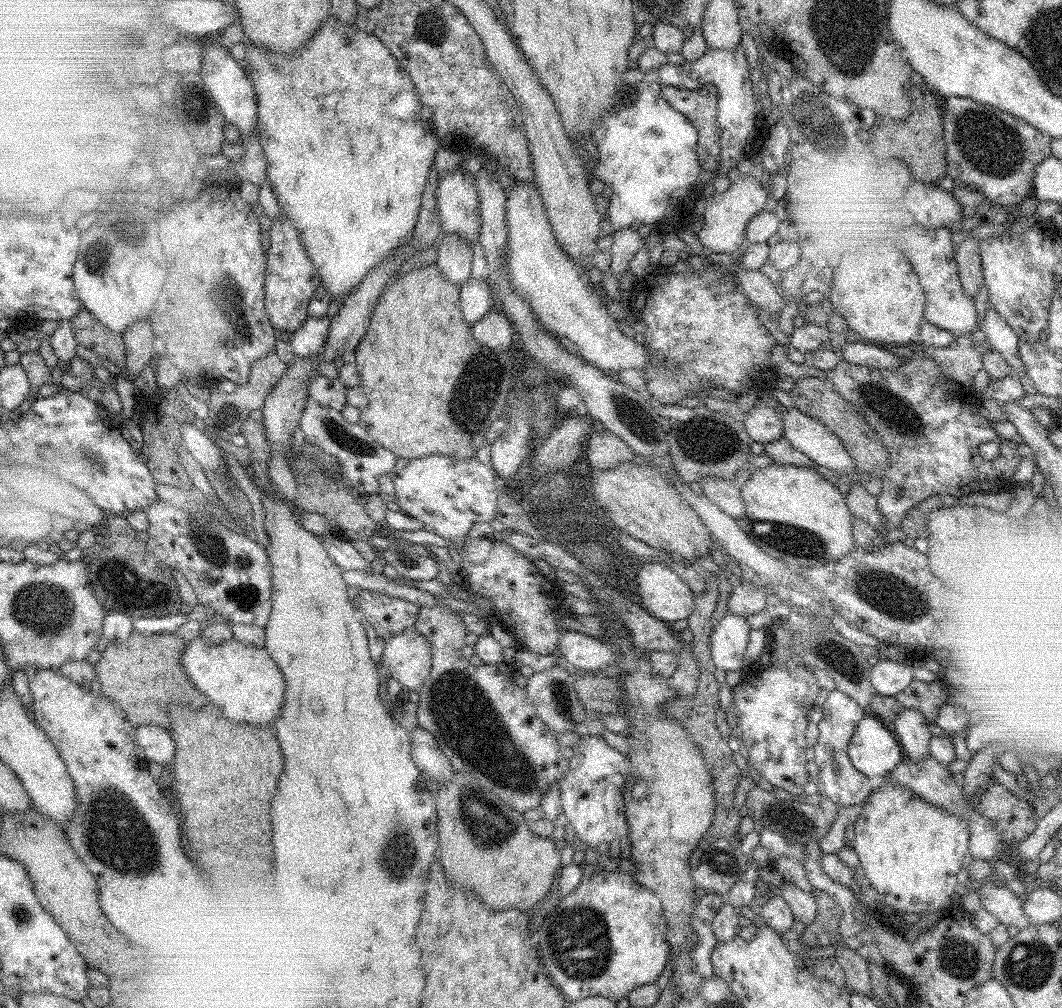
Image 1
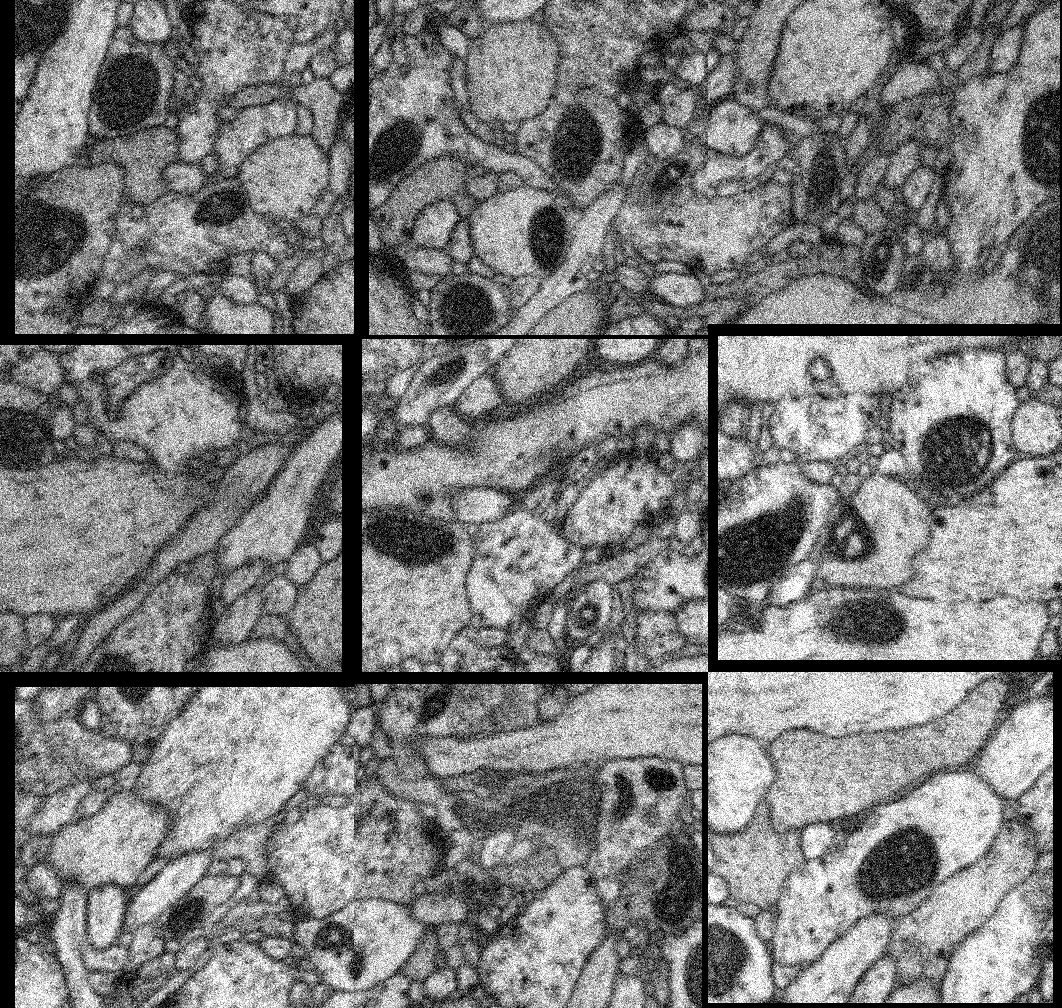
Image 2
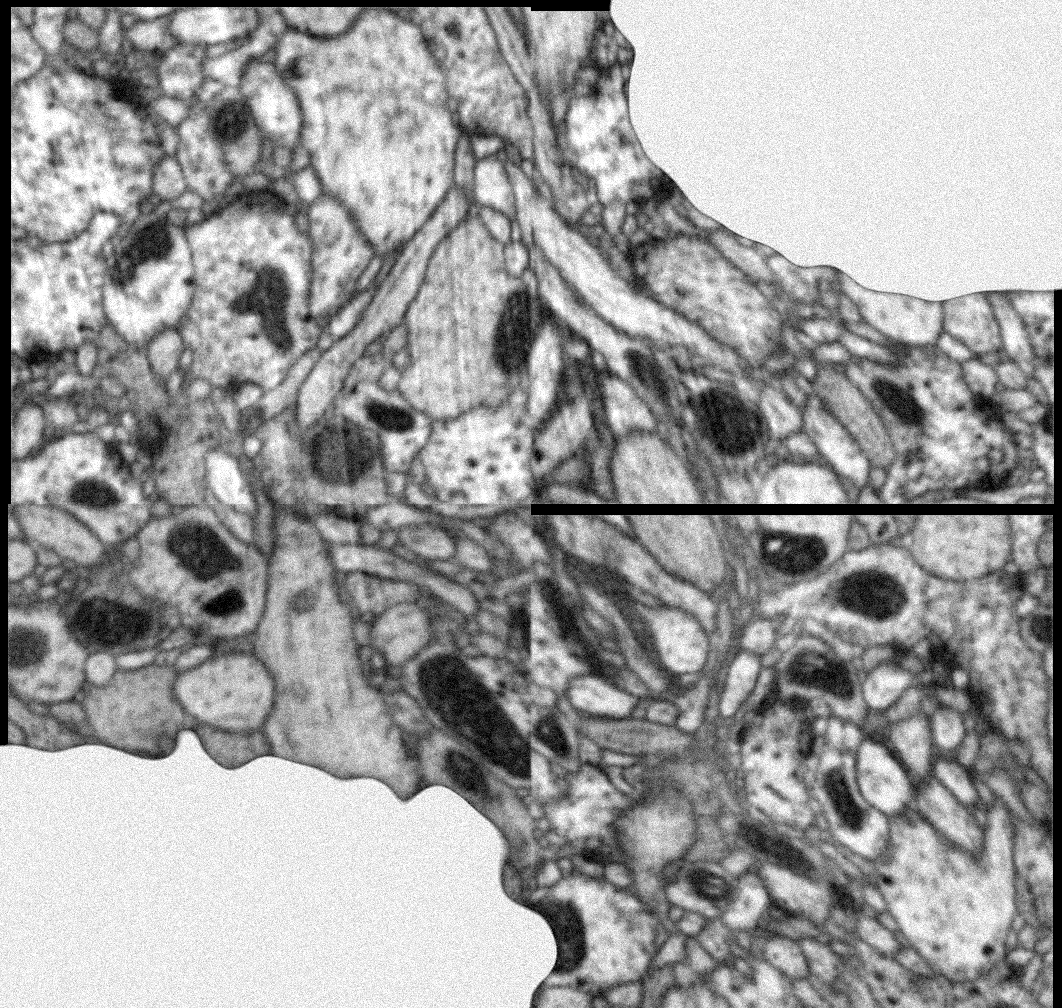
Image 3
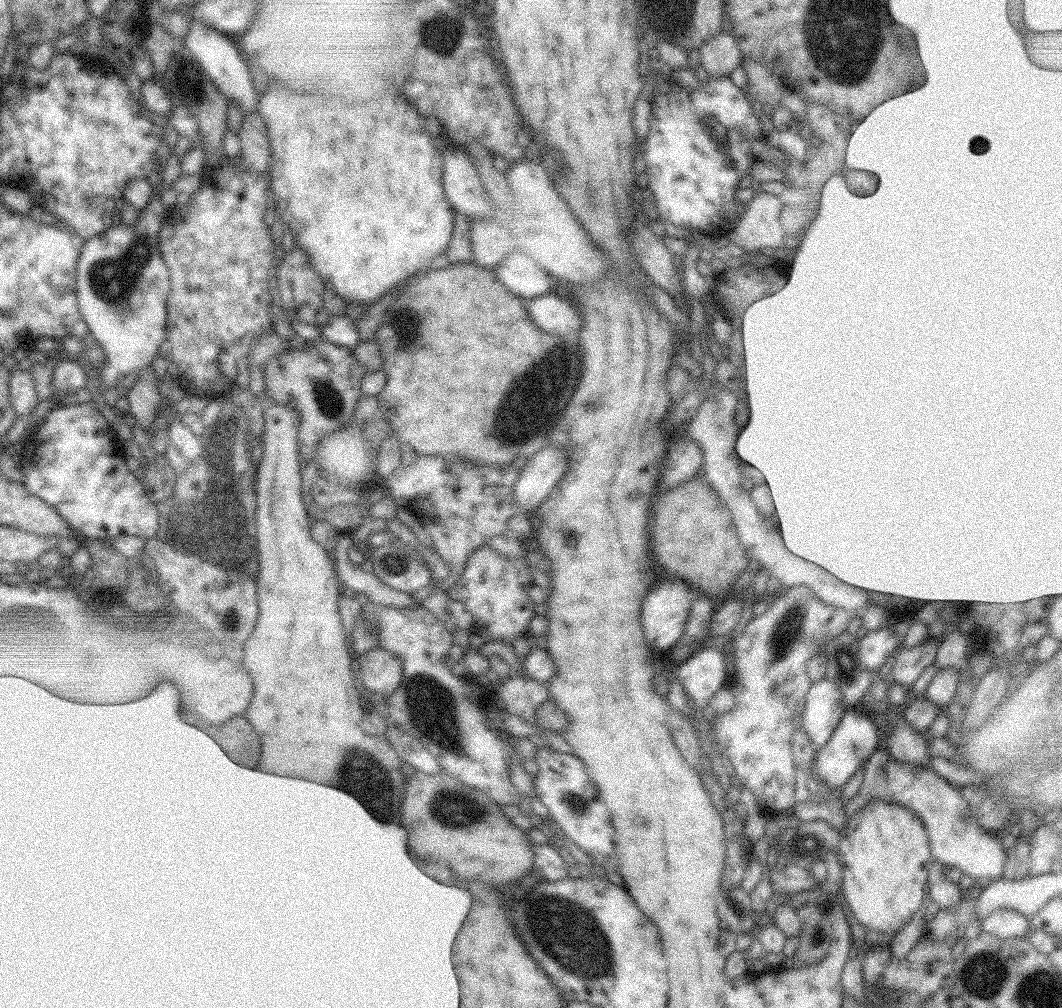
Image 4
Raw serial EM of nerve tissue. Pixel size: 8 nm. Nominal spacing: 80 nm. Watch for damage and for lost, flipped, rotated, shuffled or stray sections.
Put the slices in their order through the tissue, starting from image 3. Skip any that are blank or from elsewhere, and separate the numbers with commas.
3, 1, 2, 4

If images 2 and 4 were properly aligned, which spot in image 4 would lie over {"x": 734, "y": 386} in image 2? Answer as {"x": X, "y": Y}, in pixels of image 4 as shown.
{"x": 598, "y": 722}

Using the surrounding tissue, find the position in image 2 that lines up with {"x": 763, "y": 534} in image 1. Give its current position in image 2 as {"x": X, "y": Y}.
{"x": 549, "y": 260}

